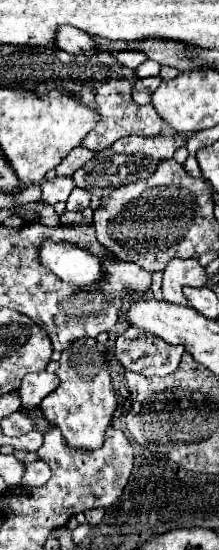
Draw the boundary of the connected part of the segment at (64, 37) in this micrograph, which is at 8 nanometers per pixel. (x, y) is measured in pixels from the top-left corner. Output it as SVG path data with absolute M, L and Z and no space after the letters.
M62 26L60 30L56 30L56 44L54 46L58 46L60 50L66 50L66 52L80 52L82 56L100 54L100 50L92 42L92 38L72 26Z

